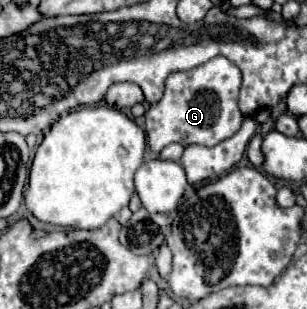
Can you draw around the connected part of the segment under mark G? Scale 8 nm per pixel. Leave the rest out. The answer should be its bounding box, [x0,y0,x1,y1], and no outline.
[145,56,245,154]

